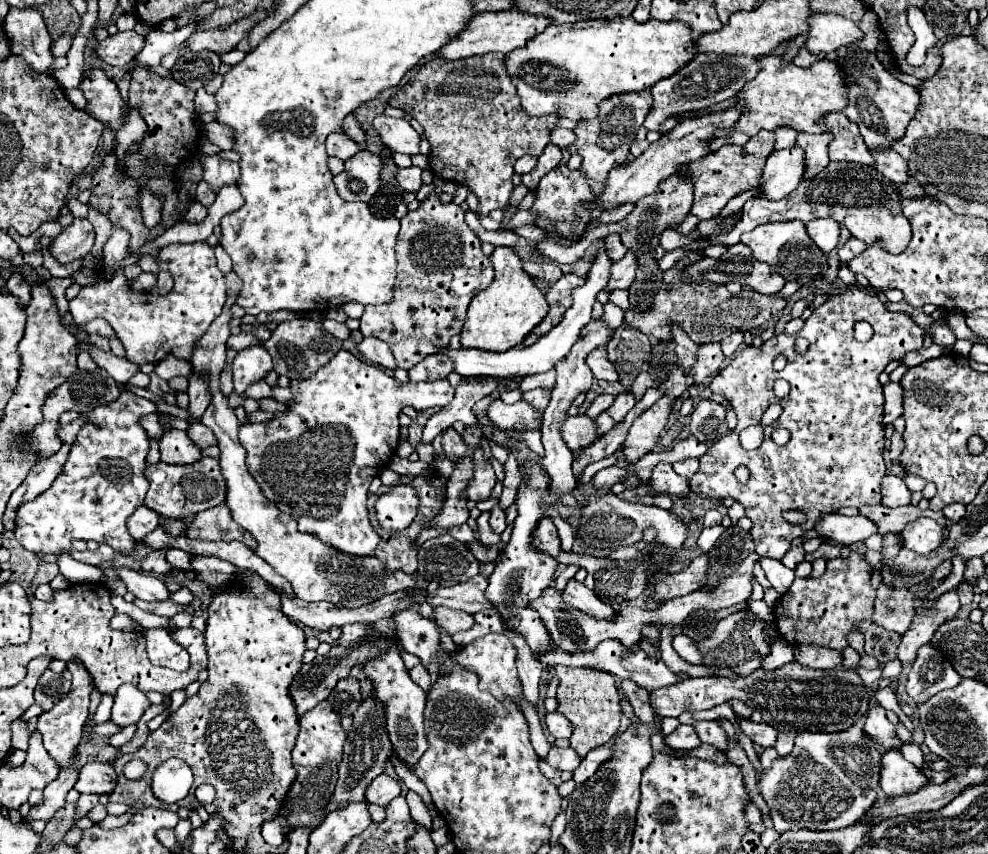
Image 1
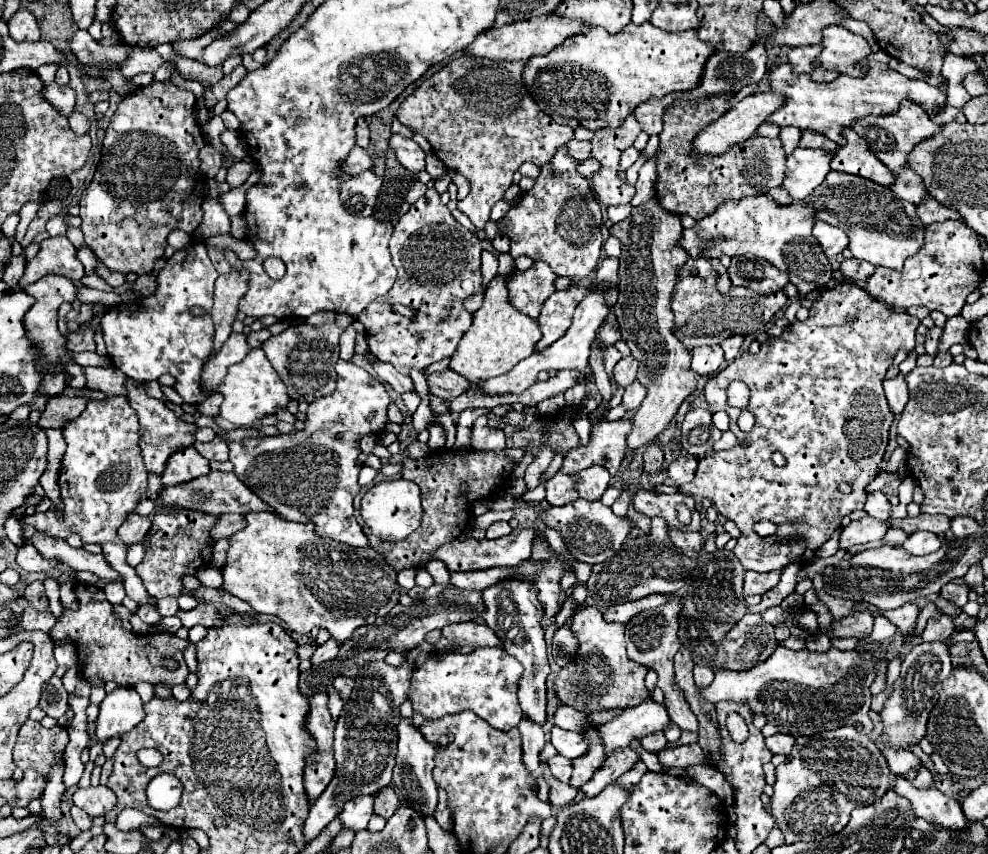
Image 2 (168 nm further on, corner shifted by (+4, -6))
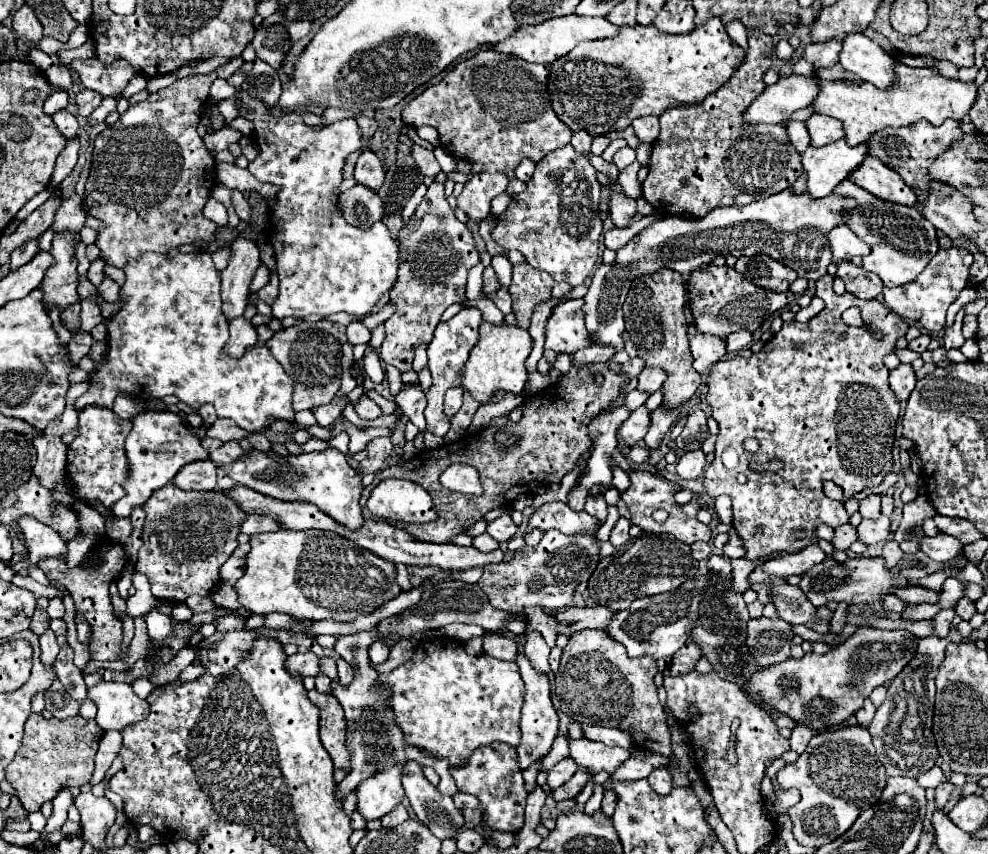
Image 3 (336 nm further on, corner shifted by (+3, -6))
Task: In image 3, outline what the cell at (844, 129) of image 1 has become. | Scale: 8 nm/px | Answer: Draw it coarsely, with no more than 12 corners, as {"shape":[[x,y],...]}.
{"shape":[[869,155],[849,181],[883,201],[913,207],[915,191]]}

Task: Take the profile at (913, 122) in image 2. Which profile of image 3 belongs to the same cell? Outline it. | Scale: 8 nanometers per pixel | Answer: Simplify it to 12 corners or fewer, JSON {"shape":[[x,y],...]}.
{"shape":[[959,121],[883,129],[871,155],[919,191],[929,165],[963,139]]}

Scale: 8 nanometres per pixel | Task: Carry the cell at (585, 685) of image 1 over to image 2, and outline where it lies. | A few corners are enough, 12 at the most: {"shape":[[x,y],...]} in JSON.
{"shape":[[594,725],[582,729],[588,751],[572,761],[570,785],[576,789],[606,759]]}

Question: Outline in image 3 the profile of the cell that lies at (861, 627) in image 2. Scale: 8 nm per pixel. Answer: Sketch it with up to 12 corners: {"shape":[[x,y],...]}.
{"shape":[[787,583],[771,585],[769,595],[783,621],[817,633],[829,623]]}

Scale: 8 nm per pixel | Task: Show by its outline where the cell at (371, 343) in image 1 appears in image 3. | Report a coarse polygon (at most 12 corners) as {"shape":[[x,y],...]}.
{"shape":[[409,387],[395,395],[401,413],[423,433],[425,393]]}

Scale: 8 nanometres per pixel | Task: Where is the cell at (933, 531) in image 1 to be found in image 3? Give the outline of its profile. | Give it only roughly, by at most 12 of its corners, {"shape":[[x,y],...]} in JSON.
{"shape":[[939,533],[923,537],[921,553],[945,563],[963,553],[963,543]]}

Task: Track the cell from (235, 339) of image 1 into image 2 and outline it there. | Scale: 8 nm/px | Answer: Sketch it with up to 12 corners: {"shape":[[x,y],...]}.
{"shape":[[268,329],[252,331],[246,343],[250,349],[262,347],[270,331]]}

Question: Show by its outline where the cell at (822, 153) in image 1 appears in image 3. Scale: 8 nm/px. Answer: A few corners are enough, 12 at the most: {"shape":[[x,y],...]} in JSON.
{"shape":[[813,113],[807,129],[813,147],[845,135],[839,119]]}

